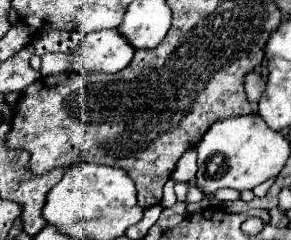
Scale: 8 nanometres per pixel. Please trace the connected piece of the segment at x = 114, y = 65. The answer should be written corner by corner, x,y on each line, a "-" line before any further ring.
116,29
86,33
74,51
72,69
82,75
118,73
134,57
134,49

